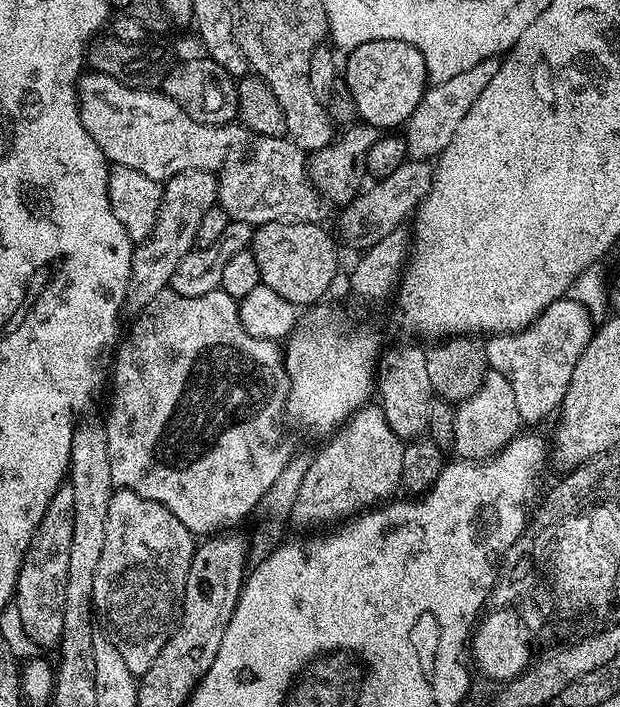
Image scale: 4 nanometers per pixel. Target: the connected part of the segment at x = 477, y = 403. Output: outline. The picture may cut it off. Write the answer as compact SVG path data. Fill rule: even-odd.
M489 370L482 378L478 390L470 398L455 405L452 448L462 460L487 460L494 452L507 446L521 431L522 421L514 399L514 389L502 374Z

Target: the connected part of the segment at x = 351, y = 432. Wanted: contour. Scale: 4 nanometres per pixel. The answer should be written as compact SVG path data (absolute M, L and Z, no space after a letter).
M360 408L329 436L332 437L328 445L317 451L294 502L290 520L300 528L308 528L312 523L331 525L343 522L391 501L402 488L400 479L405 441L390 430L390 422L386 422L381 408Z

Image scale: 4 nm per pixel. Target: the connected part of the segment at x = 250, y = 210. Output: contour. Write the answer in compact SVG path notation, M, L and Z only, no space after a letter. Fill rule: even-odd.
M265 136L255 144L256 152L249 151L245 160L229 163L219 173L216 199L219 207L226 210L229 220L253 226L283 220L307 224L324 222L330 208L310 182L304 149L282 136Z

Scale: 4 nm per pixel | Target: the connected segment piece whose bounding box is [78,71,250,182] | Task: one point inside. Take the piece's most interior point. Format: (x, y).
(144, 129)

